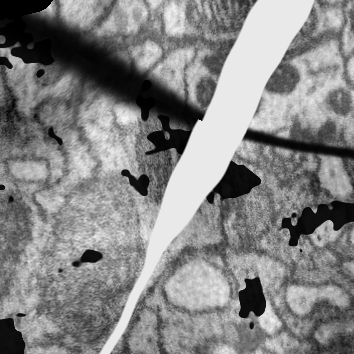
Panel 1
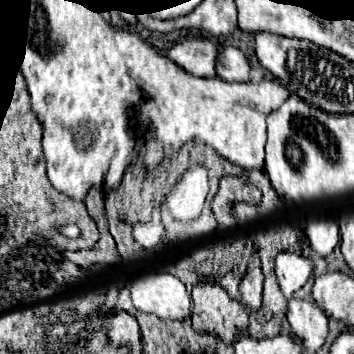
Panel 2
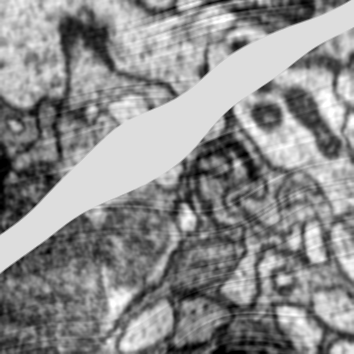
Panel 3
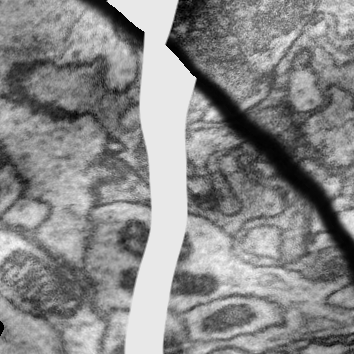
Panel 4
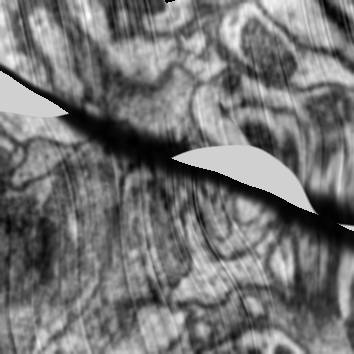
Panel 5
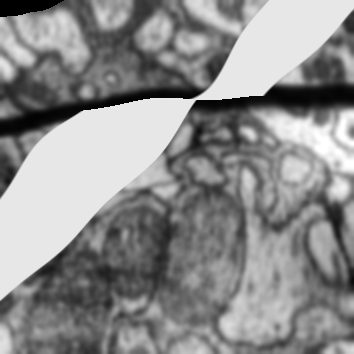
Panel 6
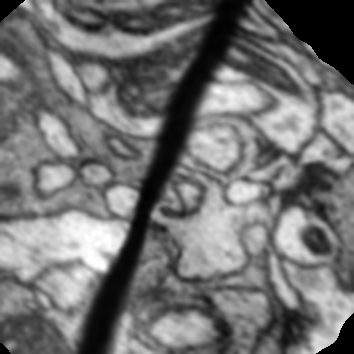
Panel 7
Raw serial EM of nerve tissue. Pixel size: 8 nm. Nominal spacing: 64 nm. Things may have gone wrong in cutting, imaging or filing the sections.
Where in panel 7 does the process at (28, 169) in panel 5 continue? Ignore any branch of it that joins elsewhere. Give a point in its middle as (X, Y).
(61, 289)

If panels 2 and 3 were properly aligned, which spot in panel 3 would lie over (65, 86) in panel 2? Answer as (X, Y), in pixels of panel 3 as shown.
(13, 14)

